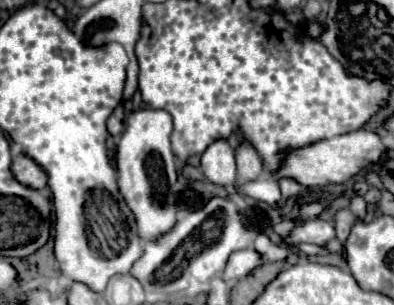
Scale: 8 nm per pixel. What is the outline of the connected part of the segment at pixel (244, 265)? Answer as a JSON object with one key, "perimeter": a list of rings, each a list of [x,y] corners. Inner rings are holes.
{"perimeter":[[[254,248],[238,250],[228,258],[228,266],[220,272],[220,278],[224,282],[234,282],[242,276],[248,276],[260,264],[264,264],[264,258],[258,250],[254,250]]]}

